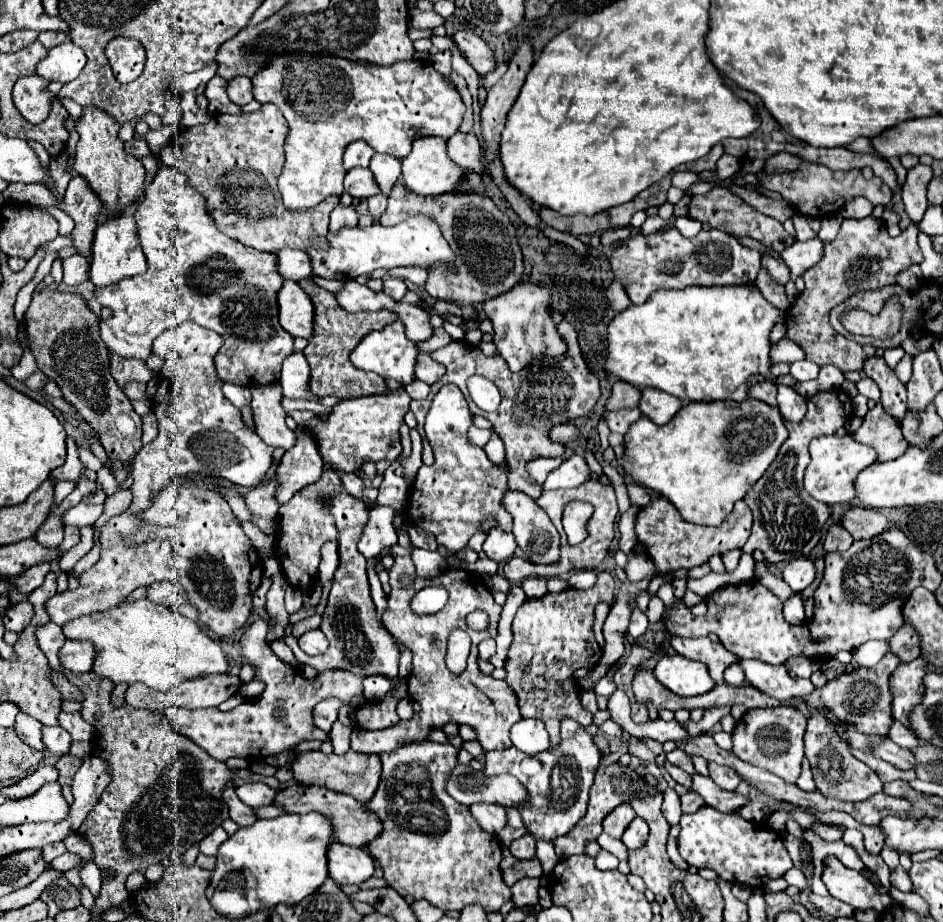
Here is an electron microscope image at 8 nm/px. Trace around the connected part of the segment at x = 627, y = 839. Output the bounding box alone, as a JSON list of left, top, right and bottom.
[622,817,648,849]

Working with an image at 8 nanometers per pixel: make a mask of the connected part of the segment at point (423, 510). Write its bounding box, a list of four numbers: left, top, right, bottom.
[406,385,512,553]

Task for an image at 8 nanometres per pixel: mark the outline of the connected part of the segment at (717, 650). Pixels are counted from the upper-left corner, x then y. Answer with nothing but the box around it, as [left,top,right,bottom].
[668,635,740,683]

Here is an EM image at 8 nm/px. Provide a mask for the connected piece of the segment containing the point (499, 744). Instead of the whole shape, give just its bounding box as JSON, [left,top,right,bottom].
[352,545,522,753]

